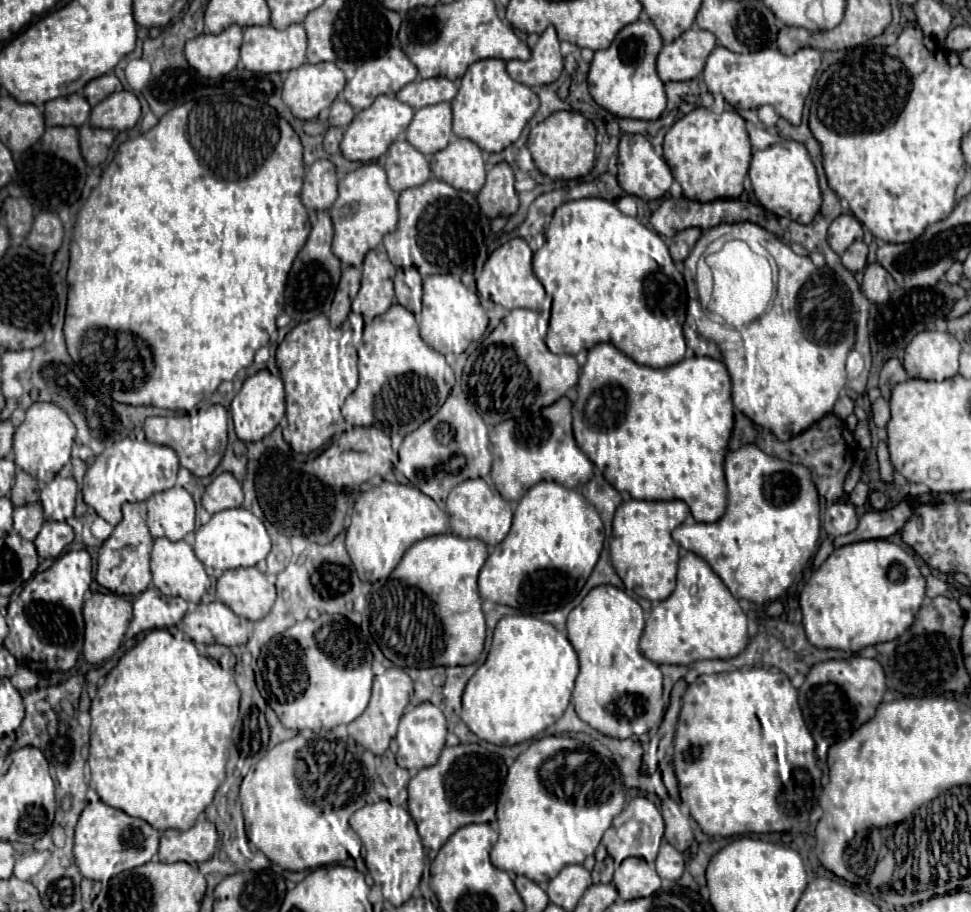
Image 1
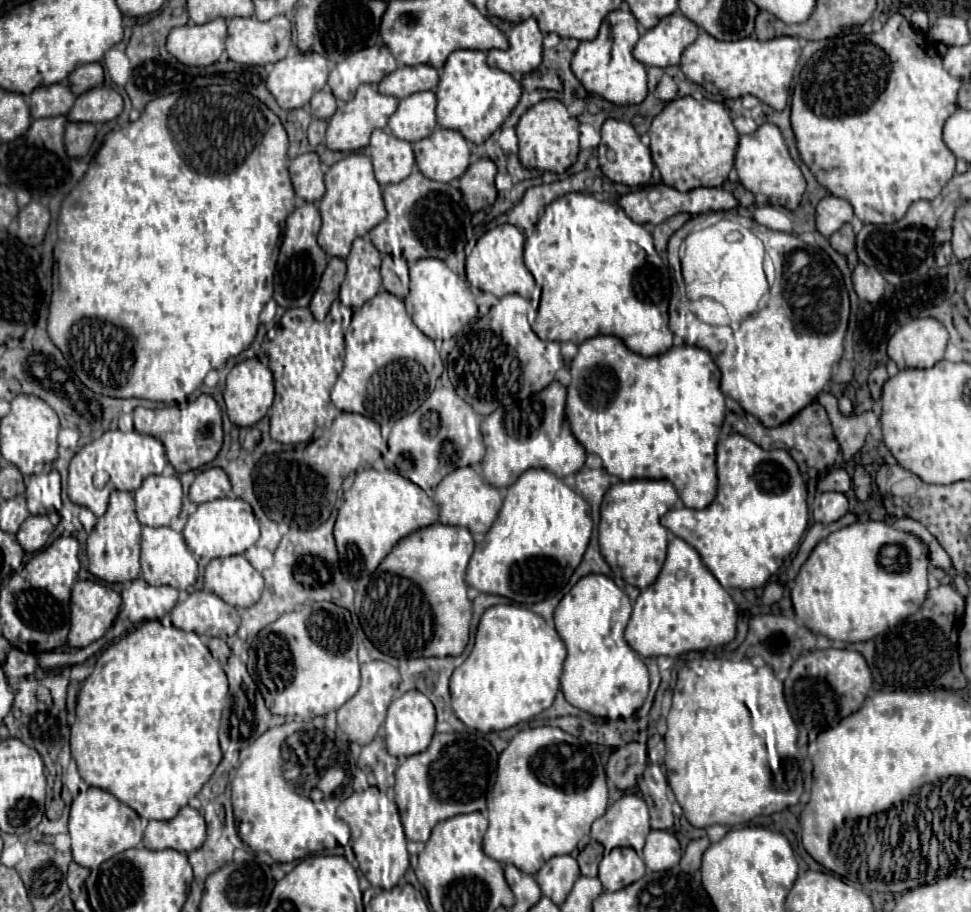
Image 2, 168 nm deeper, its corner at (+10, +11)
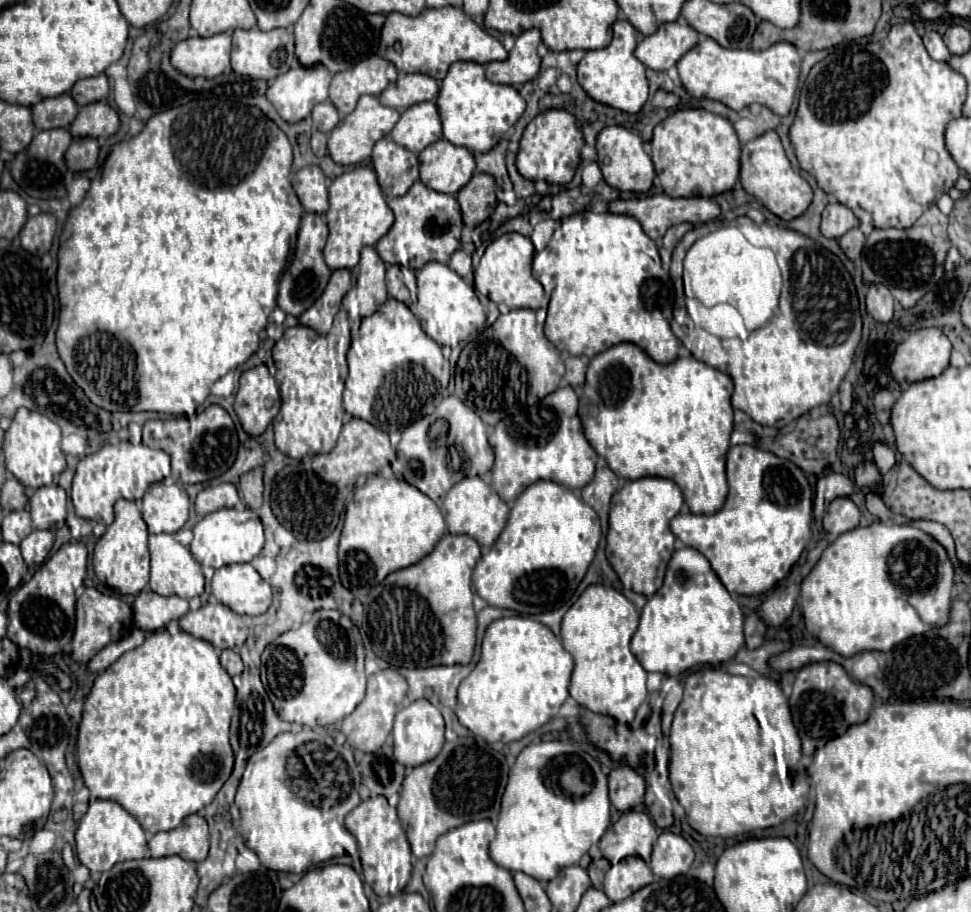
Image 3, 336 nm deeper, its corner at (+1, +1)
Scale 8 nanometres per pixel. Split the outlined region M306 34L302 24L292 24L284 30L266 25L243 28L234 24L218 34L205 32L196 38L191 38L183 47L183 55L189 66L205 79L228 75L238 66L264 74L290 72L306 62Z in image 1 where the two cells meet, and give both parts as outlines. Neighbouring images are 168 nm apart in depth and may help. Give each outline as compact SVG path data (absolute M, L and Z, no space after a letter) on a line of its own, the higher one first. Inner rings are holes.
M230 25L218 34L202 33L183 47L183 55L194 71L205 79L228 75L240 66L243 27Z
M292 24L284 30L272 26L252 25L243 29L240 66L251 72L290 72L306 62L306 32L302 24Z

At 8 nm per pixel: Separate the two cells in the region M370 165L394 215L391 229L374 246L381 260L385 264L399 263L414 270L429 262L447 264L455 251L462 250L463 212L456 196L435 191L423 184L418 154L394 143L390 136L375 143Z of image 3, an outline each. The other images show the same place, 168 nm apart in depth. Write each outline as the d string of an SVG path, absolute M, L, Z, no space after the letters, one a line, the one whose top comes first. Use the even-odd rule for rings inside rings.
M390 136L375 143L370 165L387 199L405 195L420 180L418 154L394 143Z
M421 180L415 181L405 195L387 199L394 223L374 249L386 263L399 263L409 269L421 269L429 262L447 264L455 251L462 250L463 212L456 196L435 191Z

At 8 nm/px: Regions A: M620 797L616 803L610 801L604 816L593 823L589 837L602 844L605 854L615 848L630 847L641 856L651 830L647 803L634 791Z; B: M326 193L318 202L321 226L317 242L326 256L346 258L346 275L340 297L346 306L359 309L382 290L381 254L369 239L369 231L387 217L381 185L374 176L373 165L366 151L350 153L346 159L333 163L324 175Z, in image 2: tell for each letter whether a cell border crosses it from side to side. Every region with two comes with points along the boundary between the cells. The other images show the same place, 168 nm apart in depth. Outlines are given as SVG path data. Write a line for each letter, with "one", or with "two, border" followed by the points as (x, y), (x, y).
A: one
B: two, border (367, 236), (358, 236), (351, 243), (346, 257)

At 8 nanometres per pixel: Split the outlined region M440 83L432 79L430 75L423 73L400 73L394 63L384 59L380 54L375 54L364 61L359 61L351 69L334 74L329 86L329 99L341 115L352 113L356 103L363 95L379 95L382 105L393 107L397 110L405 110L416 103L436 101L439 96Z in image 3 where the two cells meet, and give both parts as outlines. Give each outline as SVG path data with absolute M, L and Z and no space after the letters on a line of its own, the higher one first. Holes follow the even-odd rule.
M375 54L359 61L351 69L334 74L329 86L329 99L341 115L352 113L363 95L381 95L398 78L398 71L389 60Z
M398 72L398 78L379 95L379 101L382 105L402 111L416 103L436 101L439 91L440 83L430 75Z

